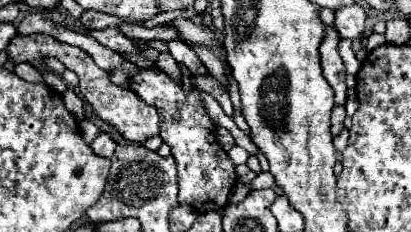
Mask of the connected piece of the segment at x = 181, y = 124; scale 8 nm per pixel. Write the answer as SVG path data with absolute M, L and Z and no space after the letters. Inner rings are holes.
M142 70L134 76L130 88L136 90L144 102L158 108L160 138L170 146L178 164L178 202L192 206L196 212L220 212L228 204L228 194L238 176L232 160L216 140L216 126L208 118L198 92L184 92L182 84L170 80L164 72L152 70Z

